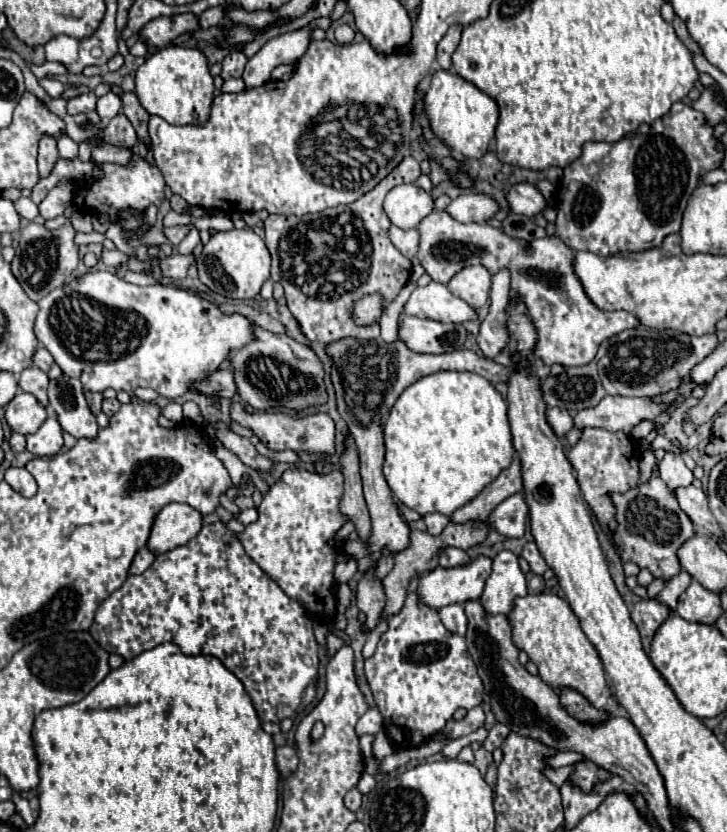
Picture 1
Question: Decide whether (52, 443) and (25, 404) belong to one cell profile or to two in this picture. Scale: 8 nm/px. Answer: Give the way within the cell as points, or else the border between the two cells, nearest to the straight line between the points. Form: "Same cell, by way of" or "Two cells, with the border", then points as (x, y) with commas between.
Two cells, with the border (26, 436), (36, 433), (36, 431), (38, 431), (38, 429), (40, 429), (40, 427), (42, 426), (42, 423), (46, 421), (46, 419), (51, 414)

